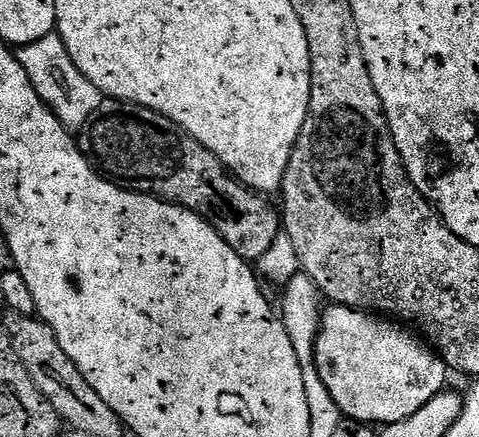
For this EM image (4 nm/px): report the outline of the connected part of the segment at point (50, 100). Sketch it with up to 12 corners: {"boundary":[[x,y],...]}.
{"boundary":[[61,37],[16,54],[36,93],[71,129],[104,96],[76,69]]}

